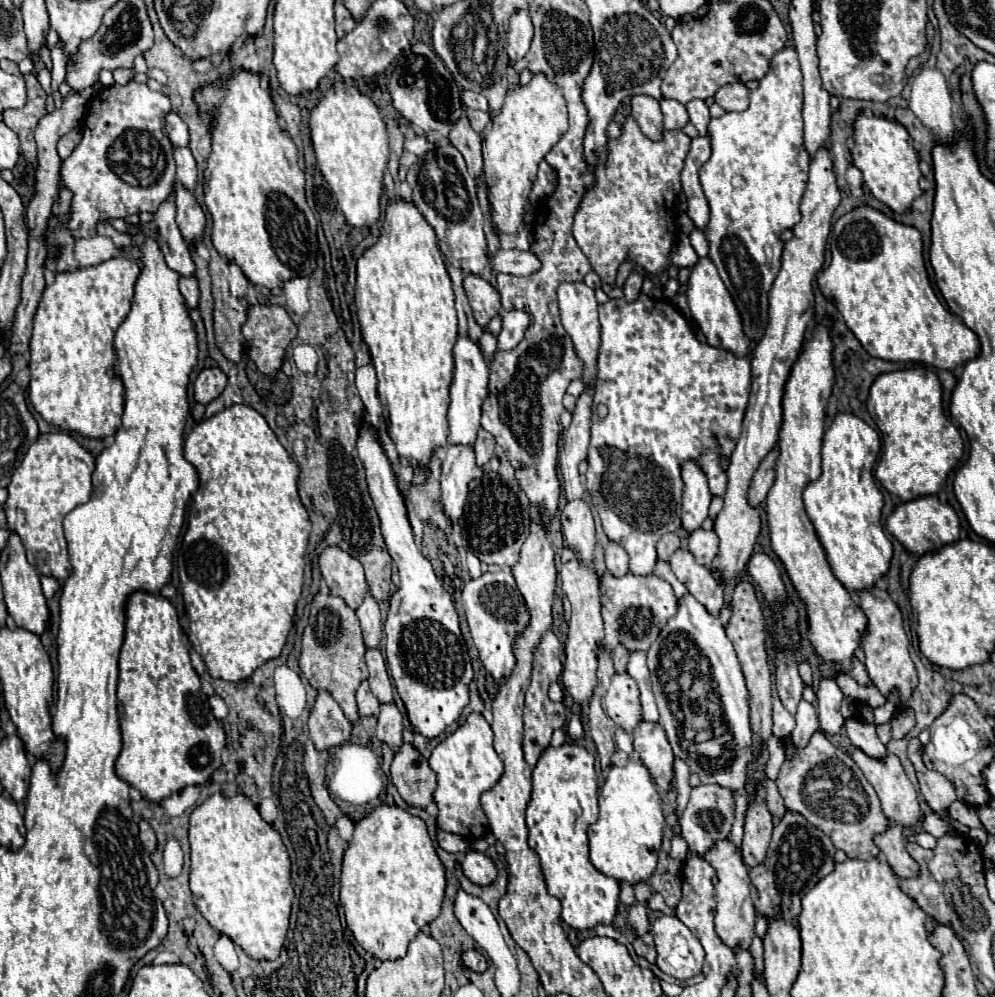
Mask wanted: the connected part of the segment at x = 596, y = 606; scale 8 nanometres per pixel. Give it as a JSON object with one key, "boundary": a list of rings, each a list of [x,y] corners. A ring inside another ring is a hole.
{"boundary":[[[572,559],[570,563],[562,565],[560,571],[562,579],[562,589],[570,599],[572,605],[572,615],[570,615],[570,627],[568,627],[568,637],[566,637],[566,661],[564,661],[564,671],[562,671],[562,685],[568,697],[580,705],[586,707],[590,705],[592,693],[596,689],[596,669],[598,669],[598,657],[596,651],[604,641],[604,621],[600,615],[600,597],[598,597],[598,577],[596,571],[586,571],[578,559]]]}

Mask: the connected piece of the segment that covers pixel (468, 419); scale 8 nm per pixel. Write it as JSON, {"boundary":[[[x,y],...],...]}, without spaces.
{"boundary":[[[458,335],[454,343],[454,379],[450,387],[450,409],[448,409],[448,423],[450,423],[450,445],[472,445],[476,441],[476,431],[480,427],[480,405],[488,395],[488,375],[490,363],[482,355],[480,343],[472,341],[468,335]]]}

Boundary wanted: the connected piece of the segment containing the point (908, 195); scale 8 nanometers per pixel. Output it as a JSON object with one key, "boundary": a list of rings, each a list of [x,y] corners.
{"boundary":[[[860,113],[854,125],[854,147],[852,147],[852,163],[862,171],[864,185],[870,193],[888,205],[894,213],[904,213],[912,207],[912,201],[920,197],[922,189],[918,185],[922,173],[918,167],[918,155],[912,147],[912,137],[906,127],[898,121],[888,121],[880,115],[864,115]]]}

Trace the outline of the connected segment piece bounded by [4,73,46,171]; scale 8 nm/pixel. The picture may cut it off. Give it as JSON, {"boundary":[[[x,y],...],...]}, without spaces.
{"boundary":[[[22,75],[26,81],[28,103],[22,109],[4,111],[4,123],[14,129],[20,137],[20,151],[26,157],[26,163],[32,171],[36,171],[36,143],[34,143],[34,127],[42,115],[46,115],[46,91],[40,87],[36,75]]]}

